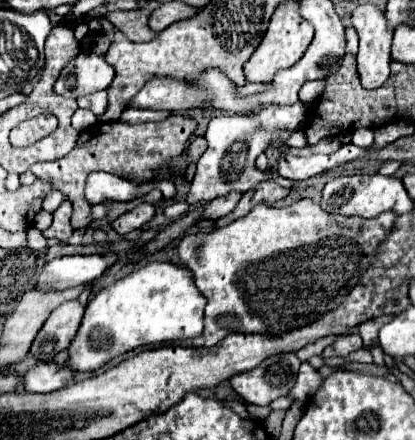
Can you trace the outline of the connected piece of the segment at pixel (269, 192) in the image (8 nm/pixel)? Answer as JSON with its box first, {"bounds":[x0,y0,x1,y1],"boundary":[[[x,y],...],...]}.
{"bounds":[252,180,290,204],"boundary":[[[264,180],[260,182],[258,186],[254,186],[254,196],[252,196],[252,202],[258,204],[258,202],[264,202],[264,204],[272,204],[274,200],[280,200],[280,198],[286,198],[290,194],[288,188],[276,184],[274,180]]]}

